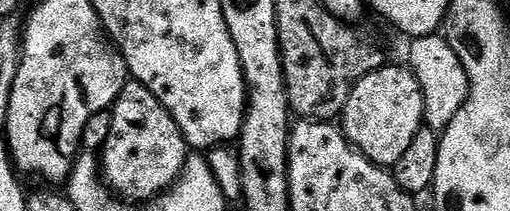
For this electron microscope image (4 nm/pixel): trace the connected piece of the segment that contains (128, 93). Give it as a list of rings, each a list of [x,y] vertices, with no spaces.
[[[128,80],[125,88],[121,88],[121,96],[117,96],[110,111],[109,140],[105,140],[101,151],[101,157],[103,157],[102,181],[108,187],[163,186],[159,188],[170,188],[174,186],[175,181],[183,172],[183,165],[187,162],[189,147],[187,141],[183,139],[181,128],[177,128],[177,120],[173,120],[173,116],[169,116],[169,112],[165,112],[161,100],[157,100],[157,96],[153,96],[153,92],[149,92],[149,88],[145,88],[140,82]]]

